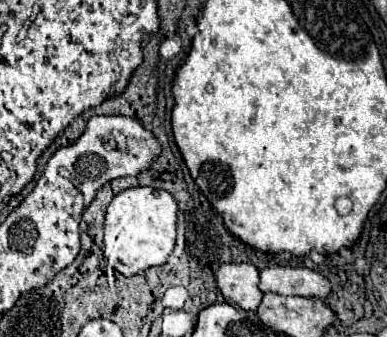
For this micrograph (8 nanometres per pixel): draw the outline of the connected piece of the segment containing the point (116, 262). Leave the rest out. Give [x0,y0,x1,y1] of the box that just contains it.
[104,187,178,275]

